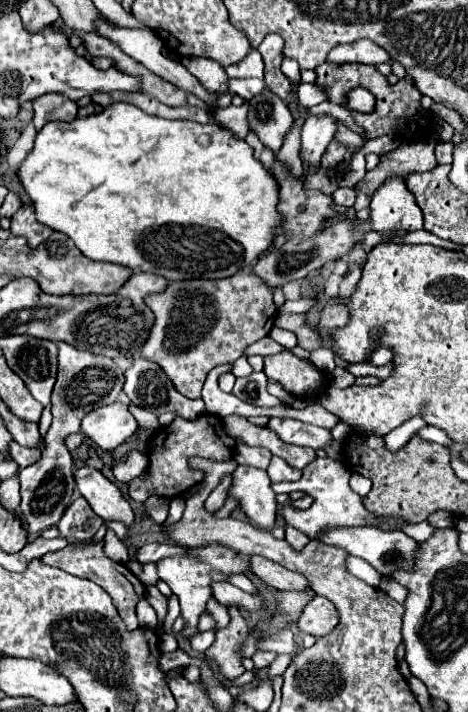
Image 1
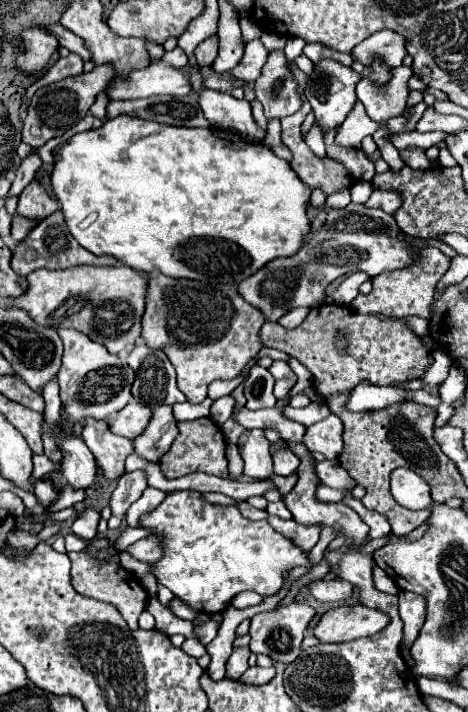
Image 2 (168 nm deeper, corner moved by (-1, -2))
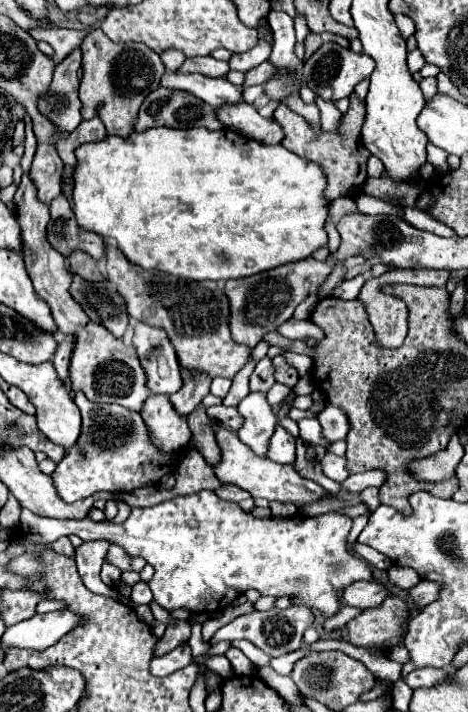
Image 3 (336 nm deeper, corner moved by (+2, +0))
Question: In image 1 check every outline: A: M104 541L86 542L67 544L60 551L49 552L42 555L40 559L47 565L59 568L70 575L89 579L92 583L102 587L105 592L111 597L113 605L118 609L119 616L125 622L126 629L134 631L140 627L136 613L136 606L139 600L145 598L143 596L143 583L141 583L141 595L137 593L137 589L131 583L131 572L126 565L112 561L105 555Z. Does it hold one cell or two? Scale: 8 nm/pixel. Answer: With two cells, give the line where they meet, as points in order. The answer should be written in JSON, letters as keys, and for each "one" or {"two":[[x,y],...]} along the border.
{"A":"one"}

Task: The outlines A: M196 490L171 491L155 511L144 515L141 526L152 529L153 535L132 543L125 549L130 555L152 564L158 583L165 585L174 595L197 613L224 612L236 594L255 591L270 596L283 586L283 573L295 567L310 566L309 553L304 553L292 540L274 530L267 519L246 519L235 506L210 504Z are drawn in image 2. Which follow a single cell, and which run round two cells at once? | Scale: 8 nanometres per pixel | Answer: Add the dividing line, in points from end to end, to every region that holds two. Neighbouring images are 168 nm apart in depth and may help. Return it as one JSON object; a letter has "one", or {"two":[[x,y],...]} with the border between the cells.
{"A":{"two":[[153,534],[161,538],[163,553],[152,564]]}}

